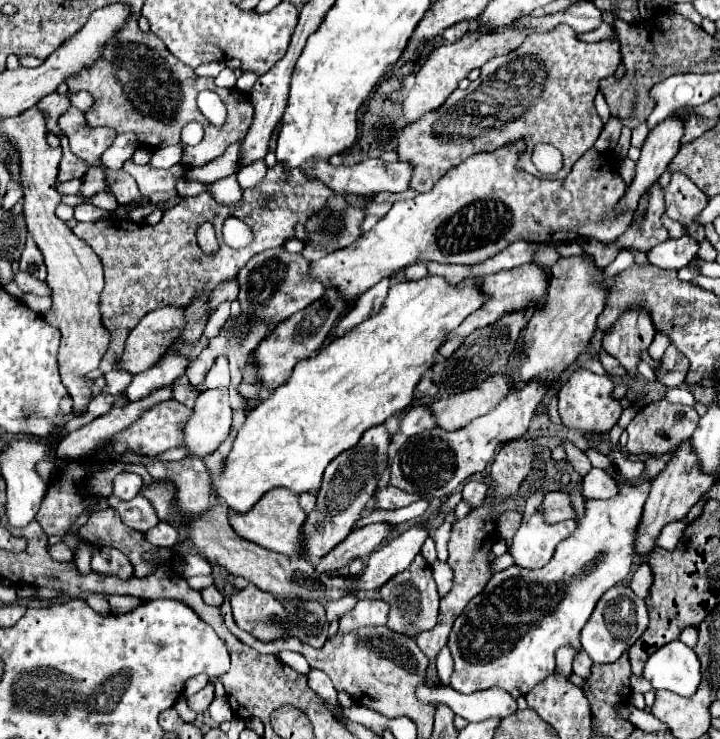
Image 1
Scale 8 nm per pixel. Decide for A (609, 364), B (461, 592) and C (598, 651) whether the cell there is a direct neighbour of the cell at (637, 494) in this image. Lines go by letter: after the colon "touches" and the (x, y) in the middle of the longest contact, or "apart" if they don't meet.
A: apart
B: touches (465, 607)
C: touches (593, 611)

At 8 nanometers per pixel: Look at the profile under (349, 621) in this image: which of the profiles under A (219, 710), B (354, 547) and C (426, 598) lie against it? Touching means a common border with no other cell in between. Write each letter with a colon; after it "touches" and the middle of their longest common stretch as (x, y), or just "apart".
A: apart
B: apart
C: touches (388, 609)

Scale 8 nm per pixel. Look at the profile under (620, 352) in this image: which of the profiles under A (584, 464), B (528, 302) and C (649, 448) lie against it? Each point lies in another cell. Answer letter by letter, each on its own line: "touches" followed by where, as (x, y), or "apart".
A: apart
B: apart
C: apart

